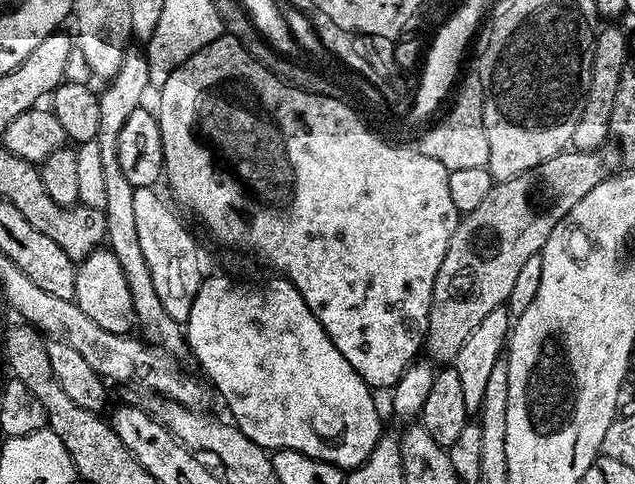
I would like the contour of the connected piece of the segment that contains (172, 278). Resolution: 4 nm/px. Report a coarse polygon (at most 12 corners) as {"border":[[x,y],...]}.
{"border":[[151,186],[134,192],[138,245],[170,320],[206,274],[195,236]]}

